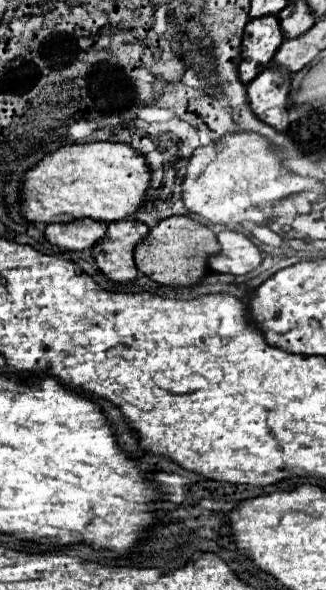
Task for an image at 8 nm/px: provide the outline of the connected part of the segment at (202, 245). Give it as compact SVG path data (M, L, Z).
M172 215L162 219L156 227L150 229L150 233L140 243L136 243L134 263L138 271L148 275L152 281L170 287L180 287L198 283L208 271L208 257L216 255L218 251L218 239L204 223L194 221L192 217Z

